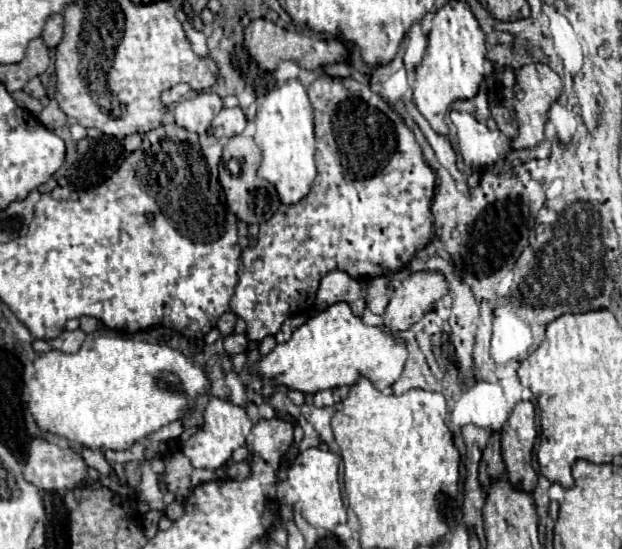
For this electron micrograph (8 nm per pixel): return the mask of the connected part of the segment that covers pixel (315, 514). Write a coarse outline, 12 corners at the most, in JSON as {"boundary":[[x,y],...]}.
{"boundary":[[308,448],[276,476],[276,496],[306,522],[346,522],[340,456]]}

